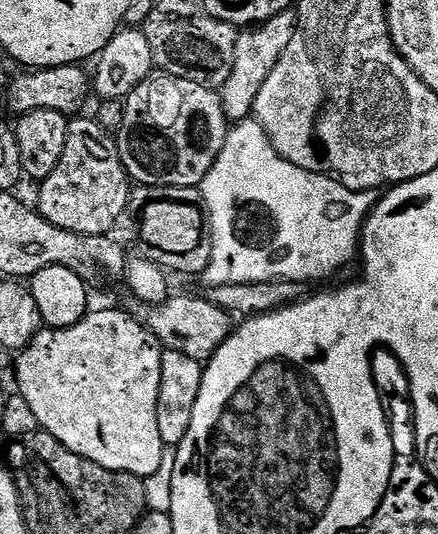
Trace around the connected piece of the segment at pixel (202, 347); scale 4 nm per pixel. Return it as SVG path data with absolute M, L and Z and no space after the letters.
M179 294L168 297L166 302L148 305L145 325L155 339L166 349L185 352L185 356L193 356L193 360L204 364L225 344L233 329L232 315L220 306L213 304L210 297L194 298L191 294Z

